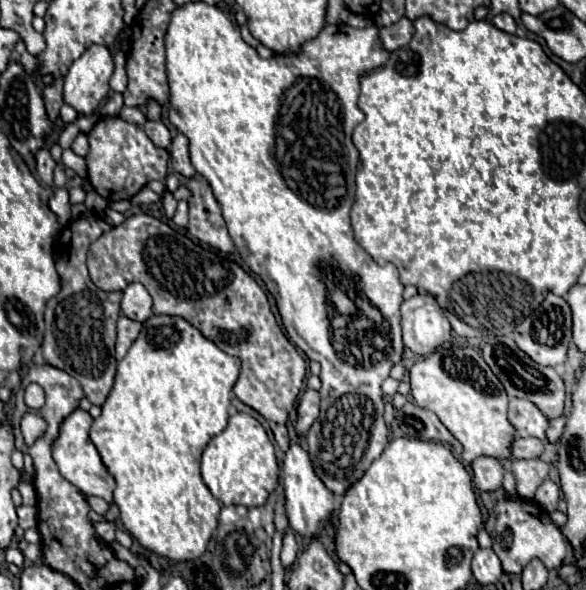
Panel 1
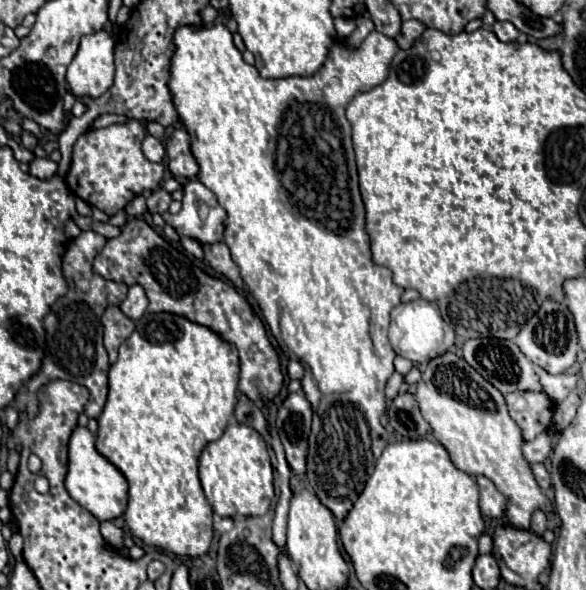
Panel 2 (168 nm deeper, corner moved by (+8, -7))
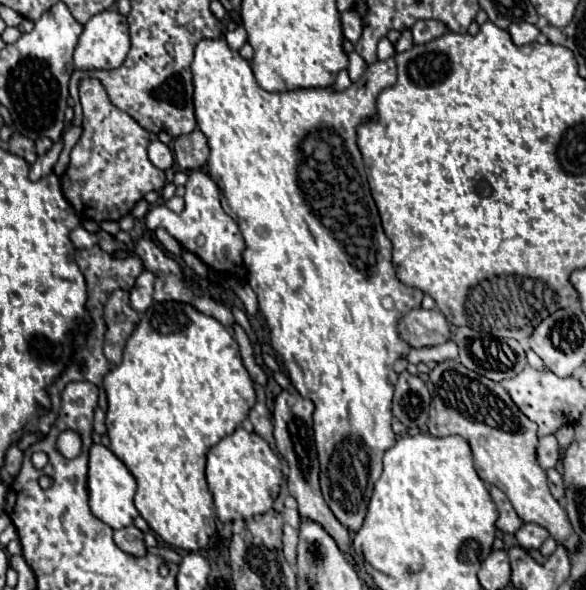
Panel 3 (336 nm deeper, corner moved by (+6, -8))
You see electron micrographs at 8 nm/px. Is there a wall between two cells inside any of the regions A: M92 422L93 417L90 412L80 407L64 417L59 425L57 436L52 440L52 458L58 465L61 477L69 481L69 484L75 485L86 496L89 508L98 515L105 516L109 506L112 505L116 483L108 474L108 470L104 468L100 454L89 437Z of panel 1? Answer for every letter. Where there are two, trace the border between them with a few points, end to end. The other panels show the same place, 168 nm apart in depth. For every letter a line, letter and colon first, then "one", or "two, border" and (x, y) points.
A: two, border (86, 496), (100, 496), (109, 505)

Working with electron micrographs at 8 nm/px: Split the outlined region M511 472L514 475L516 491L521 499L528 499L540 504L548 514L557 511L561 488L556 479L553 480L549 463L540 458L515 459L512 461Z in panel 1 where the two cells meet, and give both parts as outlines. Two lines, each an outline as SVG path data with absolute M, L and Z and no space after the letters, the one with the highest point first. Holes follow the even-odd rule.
M540 458L515 459L511 464L518 495L521 499L534 500L538 486L551 476L551 473L548 473L548 469L551 469L550 464Z
M550 476L546 478L540 486L538 486L538 490L536 490L534 500L536 504L540 504L541 508L544 508L548 514L553 513L553 511L557 511L557 504L560 500L561 488L556 479L553 480L553 477Z

